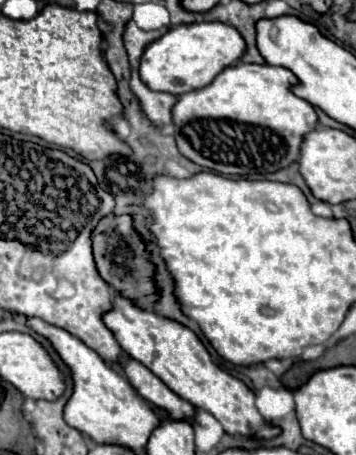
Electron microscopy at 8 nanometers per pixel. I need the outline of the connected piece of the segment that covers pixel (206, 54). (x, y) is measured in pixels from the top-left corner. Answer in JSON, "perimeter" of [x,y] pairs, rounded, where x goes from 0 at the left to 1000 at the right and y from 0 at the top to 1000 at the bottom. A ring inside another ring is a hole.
{"perimeter":[[[565,48],[565,53],[508,53],[480,62],[447,88],[413,101],[396,127],[396,176],[447,202],[475,207],[520,207],[520,198],[559,198],[565,189],[587,189],[601,171],[643,136],[677,132],[688,119],[683,79],[654,66],[654,57],[626,48]]]}

